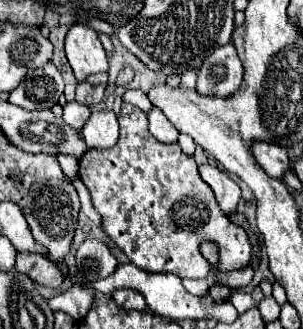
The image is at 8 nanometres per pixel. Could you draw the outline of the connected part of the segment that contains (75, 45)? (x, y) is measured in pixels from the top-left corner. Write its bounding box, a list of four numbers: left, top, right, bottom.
[65,23,109,83]

